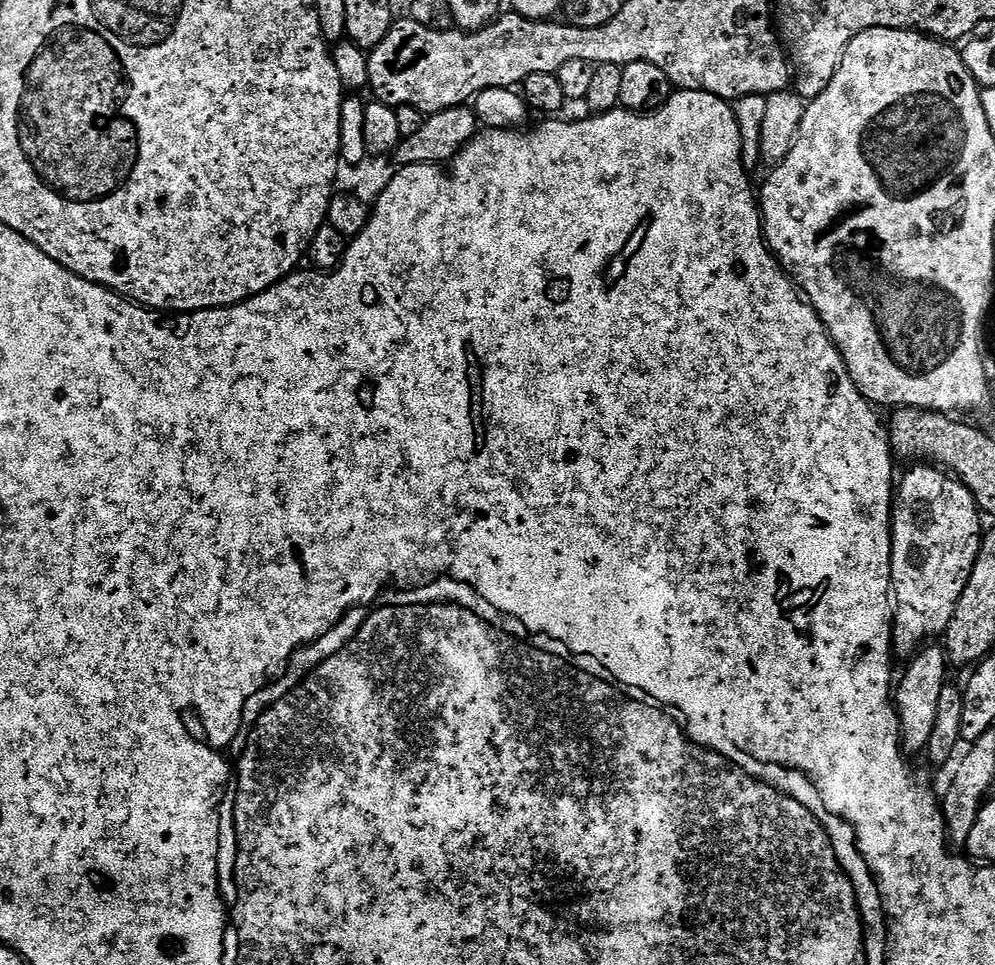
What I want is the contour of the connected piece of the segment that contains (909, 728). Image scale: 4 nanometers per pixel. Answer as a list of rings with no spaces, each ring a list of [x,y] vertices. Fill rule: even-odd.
[[[932,642],[911,657],[904,677],[899,677],[894,688],[894,703],[900,715],[900,747],[905,757],[913,758],[927,753],[930,734],[934,734],[934,722],[938,715],[938,702],[942,690],[949,687],[948,672],[950,665],[948,654],[939,643]]]

